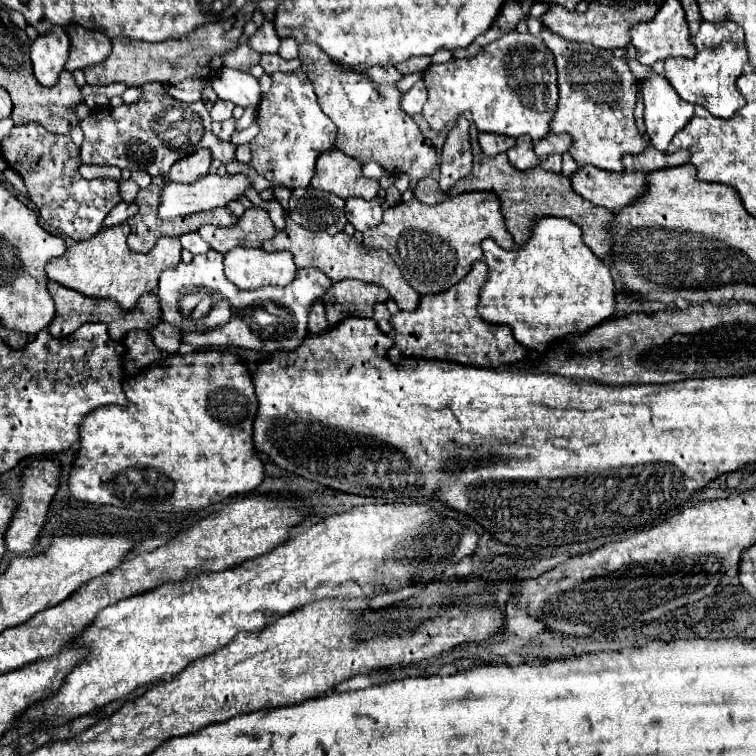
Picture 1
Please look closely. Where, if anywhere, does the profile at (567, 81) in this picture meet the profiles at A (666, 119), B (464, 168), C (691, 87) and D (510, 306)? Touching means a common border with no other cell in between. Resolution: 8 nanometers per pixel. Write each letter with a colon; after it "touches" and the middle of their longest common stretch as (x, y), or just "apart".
A: touches (639, 88)
B: apart
C: apart
D: apart

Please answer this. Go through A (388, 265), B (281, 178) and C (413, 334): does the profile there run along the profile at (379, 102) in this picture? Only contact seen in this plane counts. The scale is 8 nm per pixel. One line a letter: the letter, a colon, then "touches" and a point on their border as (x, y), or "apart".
A: apart
B: touches (320, 106)
C: apart

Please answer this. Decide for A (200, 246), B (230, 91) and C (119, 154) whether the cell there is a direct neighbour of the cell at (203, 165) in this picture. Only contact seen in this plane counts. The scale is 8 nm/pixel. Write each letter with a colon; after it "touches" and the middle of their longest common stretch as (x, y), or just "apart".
A: apart
B: apart
C: touches (170, 168)

